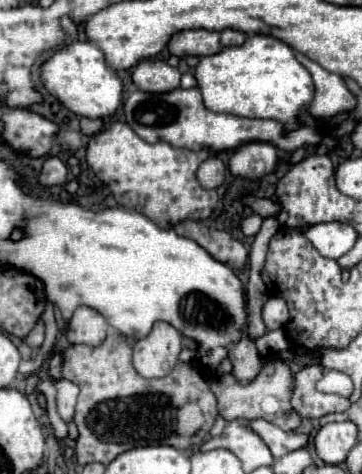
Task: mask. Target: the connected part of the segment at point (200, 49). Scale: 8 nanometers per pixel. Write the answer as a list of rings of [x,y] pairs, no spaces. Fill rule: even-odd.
[[[205,29],[179,31],[169,41],[169,51],[171,51],[171,55],[177,55],[177,57],[185,57],[185,55],[195,55],[195,57],[215,55],[215,53],[221,51],[219,33],[205,31]]]

